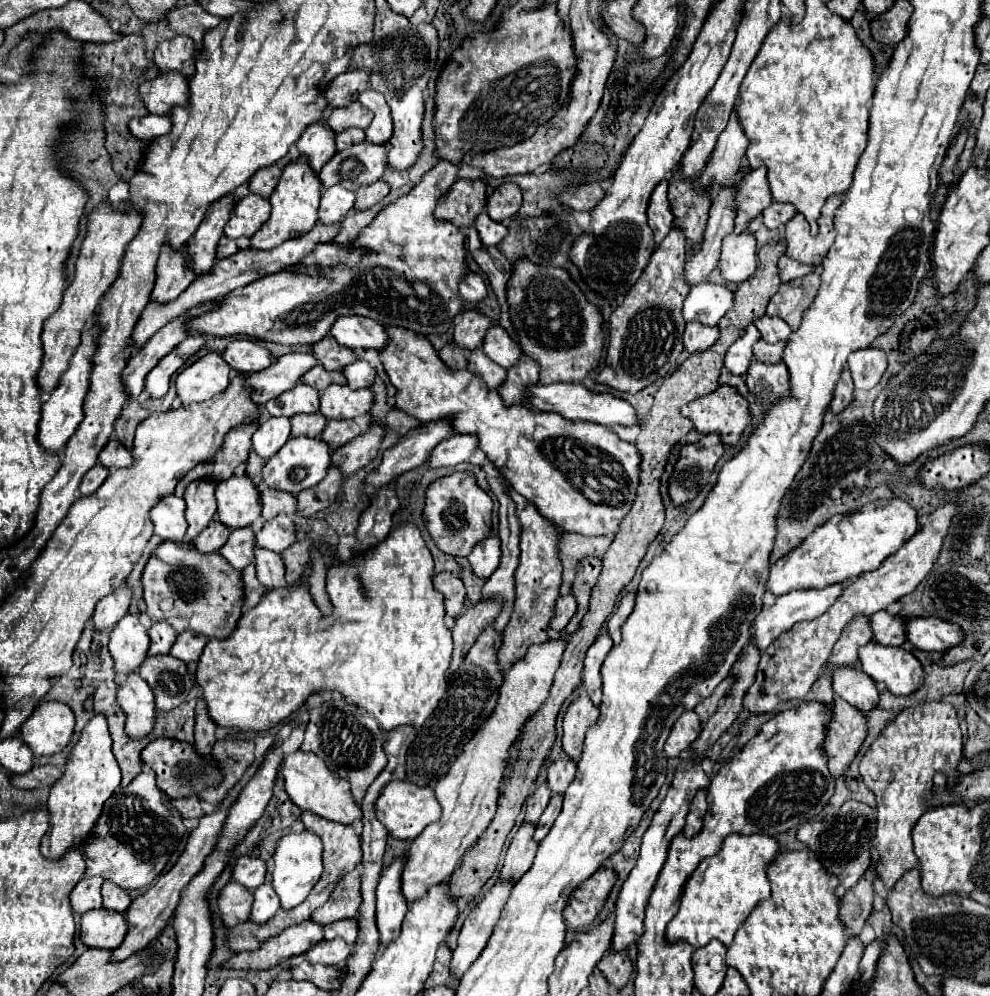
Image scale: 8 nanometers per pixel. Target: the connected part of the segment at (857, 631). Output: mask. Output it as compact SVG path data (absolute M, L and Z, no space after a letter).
M858 615L852 619L846 629L842 631L842 637L834 645L834 651L830 655L830 663L842 667L842 665L854 665L858 661L858 649L864 647L872 639L870 633L870 617Z

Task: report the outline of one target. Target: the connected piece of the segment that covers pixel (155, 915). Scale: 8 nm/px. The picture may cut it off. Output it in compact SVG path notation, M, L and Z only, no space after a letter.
M224 799L224 801L222 801L222 807L220 807L216 813L202 817L202 819L200 819L200 825L190 833L188 843L186 843L186 849L184 849L184 853L178 857L178 861L174 863L174 867L172 867L168 873L160 875L160 879L158 879L148 891L144 891L142 895L138 895L138 897L132 901L132 905L130 905L128 911L126 911L128 933L126 933L122 945L120 945L116 951L112 951L110 961L124 961L124 959L128 959L128 957L134 955L134 953L144 951L144 949L150 945L150 941L160 935L162 927L168 923L168 919L170 919L170 917L174 915L174 911L176 911L176 905L178 905L178 901L180 901L180 891L190 883L190 879L198 873L198 869L204 867L204 859L212 853L230 805L232 805L232 799Z

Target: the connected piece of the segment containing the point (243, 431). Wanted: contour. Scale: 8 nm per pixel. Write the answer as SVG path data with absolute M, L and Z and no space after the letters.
M260 417L250 421L250 425L238 425L238 429L230 429L230 433L226 433L226 441L222 443L222 449L218 449L218 453L214 455L214 461L204 461L202 465L196 465L190 473L186 473L186 477L182 477L182 481L176 485L176 495L182 497L186 485L196 479L204 479L204 477L216 481L228 479L240 463L246 463L252 447L250 439L254 429L258 429L258 425L260 425Z

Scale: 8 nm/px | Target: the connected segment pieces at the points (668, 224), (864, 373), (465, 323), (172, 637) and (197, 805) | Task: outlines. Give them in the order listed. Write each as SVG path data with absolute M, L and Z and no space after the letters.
M662 179L656 189L650 195L648 203L648 225L654 231L656 243L660 243L672 229L674 225L674 215L670 213L670 203L668 203L668 179Z
M878 347L856 351L848 359L848 369L856 389L872 389L878 385L882 373L886 371L886 353Z
M464 311L454 327L454 343L462 349L478 349L482 347L484 335L492 321L478 311Z
M166 621L162 623L154 623L148 631L150 635L150 649L148 655L160 655L160 653L168 653L170 647L174 645L178 633L174 633L174 629L170 629L170 625L166 625Z
M184 797L184 799L174 799L172 805L178 809L178 813L186 819L186 817L202 817L204 809L202 809L202 801L198 797Z

